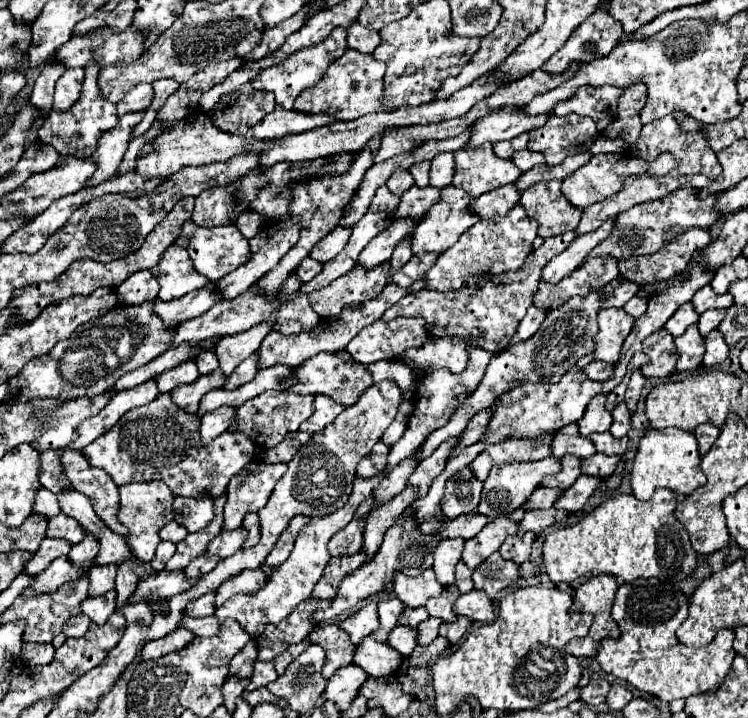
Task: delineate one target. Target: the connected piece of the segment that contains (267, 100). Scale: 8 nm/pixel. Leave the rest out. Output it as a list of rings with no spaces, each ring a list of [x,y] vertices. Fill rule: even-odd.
[[[251,82],[241,86],[237,92],[223,96],[207,118],[215,126],[223,126],[229,134],[253,136],[253,126],[263,120],[275,108],[275,98],[271,92],[259,92],[251,88]]]

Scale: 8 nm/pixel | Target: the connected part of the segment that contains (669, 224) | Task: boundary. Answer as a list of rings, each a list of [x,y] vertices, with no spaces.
[[[679,188],[673,194],[653,200],[653,202],[643,202],[639,206],[633,206],[631,210],[623,212],[617,216],[613,232],[599,242],[599,246],[595,246],[585,260],[591,260],[595,256],[613,256],[615,260],[627,260],[631,256],[651,256],[655,252],[659,252],[663,248],[663,244],[667,244],[673,236],[689,230],[689,228],[711,228],[717,220],[721,220],[723,216],[717,214],[713,210],[713,204],[717,200],[717,196],[709,196],[709,198],[699,198],[695,194],[697,190],[693,188]]]

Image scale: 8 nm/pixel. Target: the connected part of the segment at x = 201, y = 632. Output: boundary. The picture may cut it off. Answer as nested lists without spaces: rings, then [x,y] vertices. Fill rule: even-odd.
[[[187,614],[181,618],[181,622],[179,622],[183,628],[187,628],[187,630],[191,630],[195,636],[215,636],[215,634],[219,634],[219,628],[221,628],[221,624],[219,624],[219,620],[215,620],[213,616],[207,616],[207,618],[189,618]]]

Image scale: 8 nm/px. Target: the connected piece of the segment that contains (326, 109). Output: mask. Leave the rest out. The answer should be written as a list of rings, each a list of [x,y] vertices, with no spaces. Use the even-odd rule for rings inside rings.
[[[347,50],[343,58],[335,60],[321,82],[313,86],[311,90],[303,90],[299,98],[295,100],[293,110],[303,114],[331,114],[339,122],[357,120],[369,112],[391,112],[395,108],[383,106],[383,76],[385,76],[385,64],[379,60],[373,60],[369,54],[361,54],[357,50]]]

